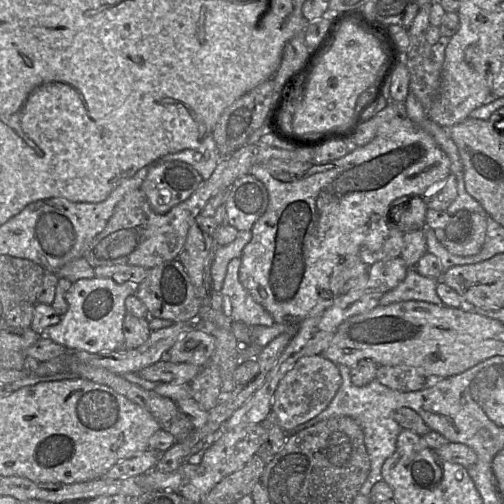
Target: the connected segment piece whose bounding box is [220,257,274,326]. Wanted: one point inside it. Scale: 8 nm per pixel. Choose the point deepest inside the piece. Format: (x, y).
(240, 306)

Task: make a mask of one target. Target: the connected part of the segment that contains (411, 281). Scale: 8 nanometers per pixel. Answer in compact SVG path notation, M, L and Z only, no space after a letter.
M409 268L405 279L395 288L386 292L379 300L380 305L389 305L391 303L418 300L443 305L436 292L438 280L425 277L419 274L415 268Z

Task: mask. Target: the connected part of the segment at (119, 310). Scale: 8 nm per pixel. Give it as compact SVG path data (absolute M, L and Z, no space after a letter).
M112 277L78 279L68 294L69 308L59 323L48 327L45 334L67 350L83 350L89 353L114 351L124 347L123 322L125 300L135 294L137 285L131 282L118 284Z

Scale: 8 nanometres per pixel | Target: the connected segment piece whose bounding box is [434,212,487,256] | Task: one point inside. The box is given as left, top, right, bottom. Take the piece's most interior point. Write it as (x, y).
(472, 244)

